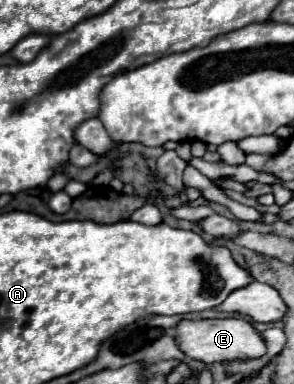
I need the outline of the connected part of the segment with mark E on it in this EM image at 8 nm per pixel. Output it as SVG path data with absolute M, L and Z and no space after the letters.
M182 319L176 325L176 341L178 347L192 359L198 359L202 363L214 363L214 361L234 361L234 359L252 359L260 357L266 351L266 345L260 337L260 333L244 319L198 319L188 321Z

